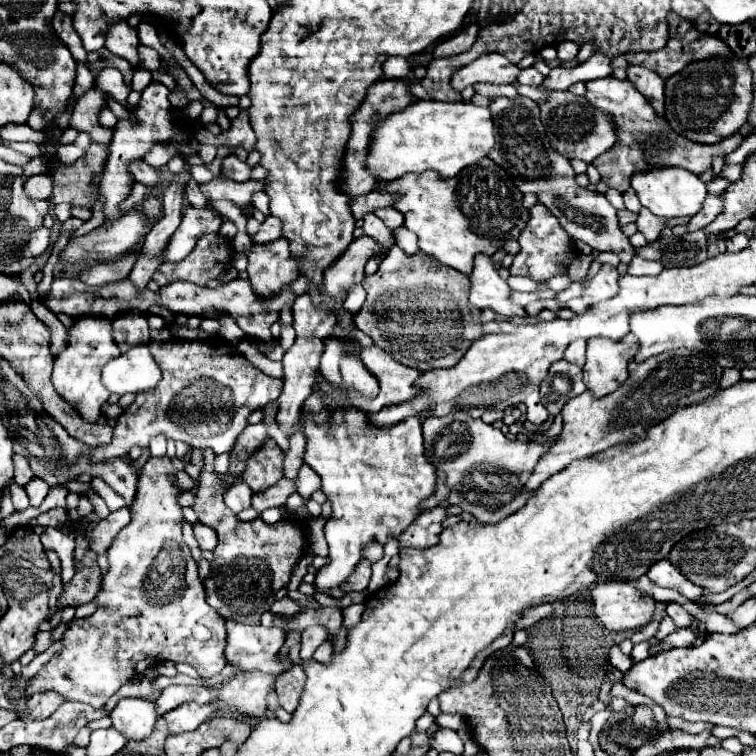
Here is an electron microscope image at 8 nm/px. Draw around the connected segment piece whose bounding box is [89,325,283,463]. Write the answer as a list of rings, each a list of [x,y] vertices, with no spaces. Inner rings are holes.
[[[167,325],[165,329],[151,331],[151,353],[163,371],[161,385],[157,385],[157,389],[149,389],[149,393],[139,393],[135,401],[123,411],[123,415],[117,417],[117,423],[113,429],[115,431],[113,441],[109,445],[99,445],[91,449],[91,457],[89,457],[91,463],[101,463],[105,459],[115,459],[115,457],[127,457],[133,445],[139,445],[145,449],[149,437],[155,437],[159,433],[175,441],[181,439],[189,445],[211,449],[217,455],[229,453],[233,451],[233,445],[239,433],[247,427],[247,417],[255,409],[261,409],[267,403],[275,401],[283,389],[281,379],[273,379],[261,373],[239,351],[235,351],[231,343],[223,343],[221,337],[207,337],[199,329],[191,331],[185,325],[183,327]]]

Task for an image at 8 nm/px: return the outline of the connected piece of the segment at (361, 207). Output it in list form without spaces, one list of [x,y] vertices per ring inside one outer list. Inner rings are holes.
[[[371,191],[367,195],[351,199],[351,213],[355,219],[363,219],[367,213],[379,209],[379,207],[389,207],[393,203],[391,195],[381,195],[377,191]]]

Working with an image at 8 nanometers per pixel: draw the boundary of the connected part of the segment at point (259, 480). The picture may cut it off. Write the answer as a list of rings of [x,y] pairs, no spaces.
[[[269,439],[263,449],[249,459],[241,479],[251,487],[253,493],[263,493],[283,477],[283,459],[283,451],[273,439]]]

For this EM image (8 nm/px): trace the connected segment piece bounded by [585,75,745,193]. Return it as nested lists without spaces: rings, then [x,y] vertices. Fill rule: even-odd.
[[[609,75],[603,79],[587,81],[585,85],[587,85],[587,93],[585,93],[587,101],[591,105],[599,107],[601,111],[609,113],[613,117],[613,121],[617,123],[617,143],[613,145],[613,149],[609,149],[609,153],[603,153],[597,161],[593,161],[593,165],[601,173],[601,181],[607,183],[607,187],[617,189],[621,193],[629,189],[631,175],[641,169],[683,167],[695,175],[701,175],[703,171],[707,171],[711,167],[713,157],[729,155],[745,139],[741,133],[735,133],[733,137],[727,137],[725,141],[721,141],[717,145],[693,143],[687,137],[673,133],[669,123],[663,117],[657,117],[657,113],[653,111],[649,101],[637,91],[637,87],[631,81],[627,81],[627,79],[621,81],[613,75]]]

